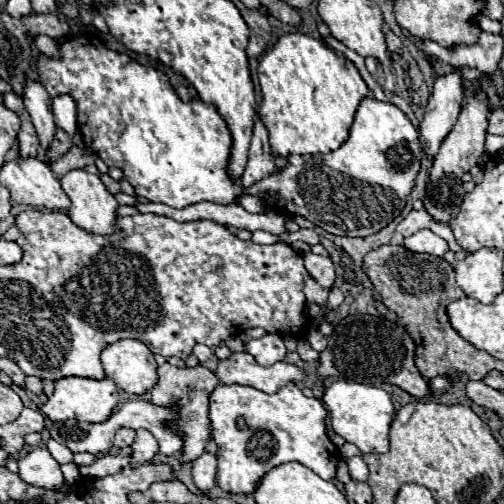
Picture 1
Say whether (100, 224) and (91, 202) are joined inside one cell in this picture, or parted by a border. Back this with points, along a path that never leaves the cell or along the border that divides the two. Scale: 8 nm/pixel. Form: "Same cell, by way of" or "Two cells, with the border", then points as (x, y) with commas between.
Same cell, by way of (101, 213)

